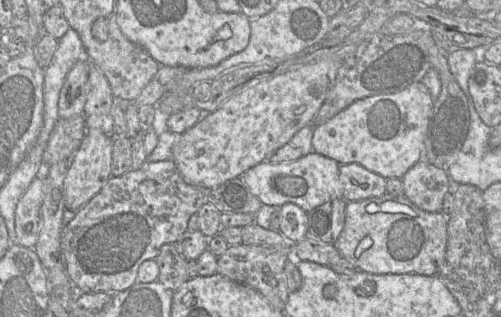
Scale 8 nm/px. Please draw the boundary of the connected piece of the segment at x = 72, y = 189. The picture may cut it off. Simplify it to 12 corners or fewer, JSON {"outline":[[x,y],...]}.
{"outline":[[87,129],[63,183],[76,212],[111,175],[113,138]]}

